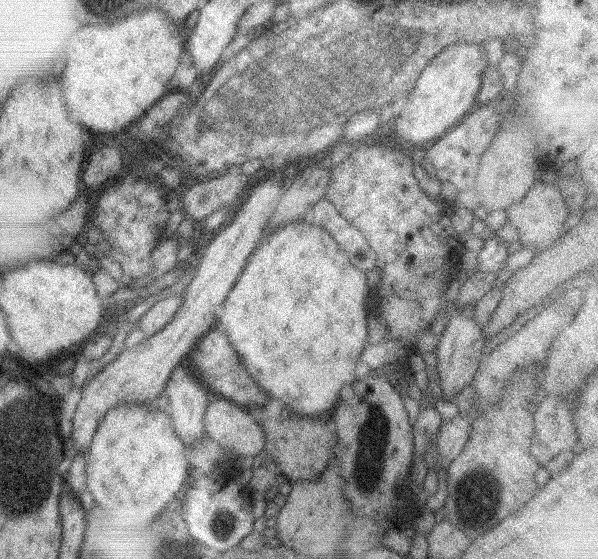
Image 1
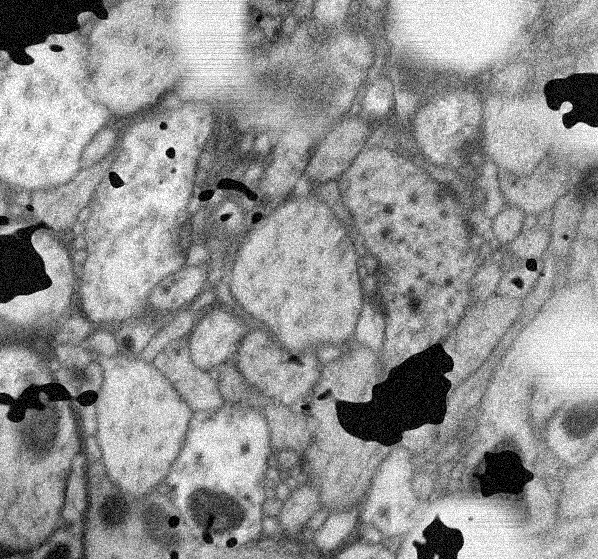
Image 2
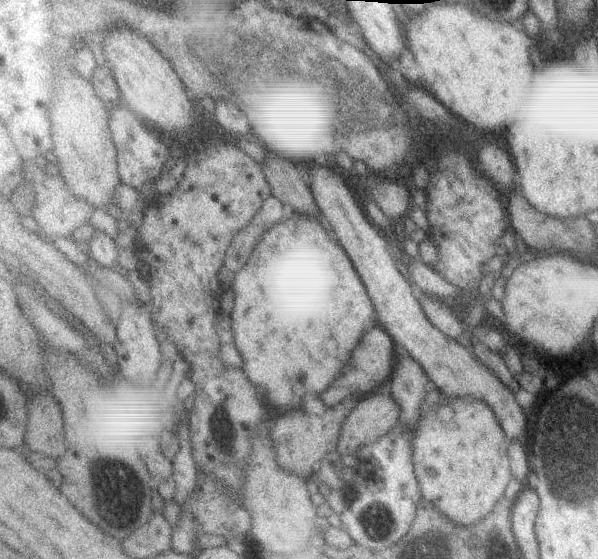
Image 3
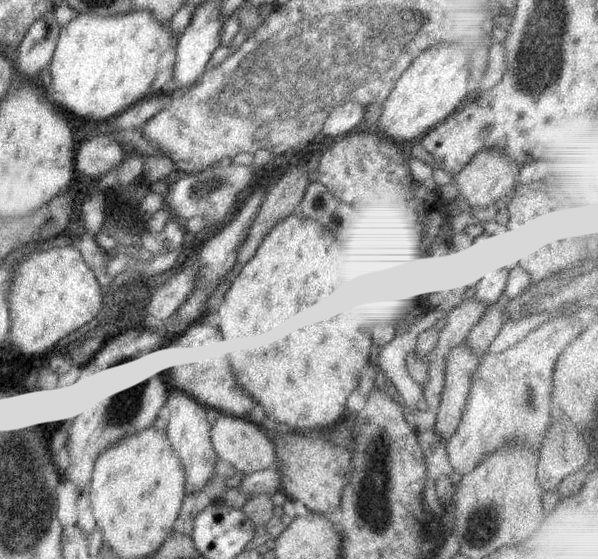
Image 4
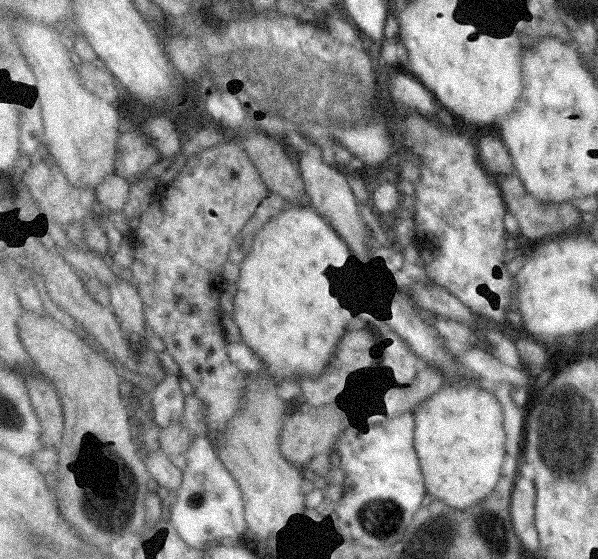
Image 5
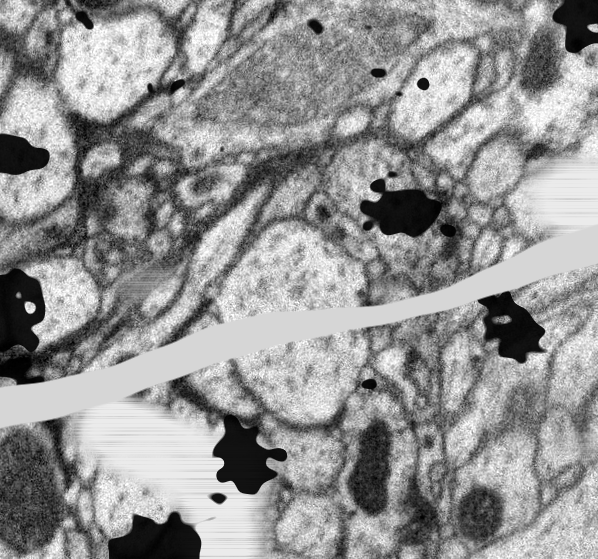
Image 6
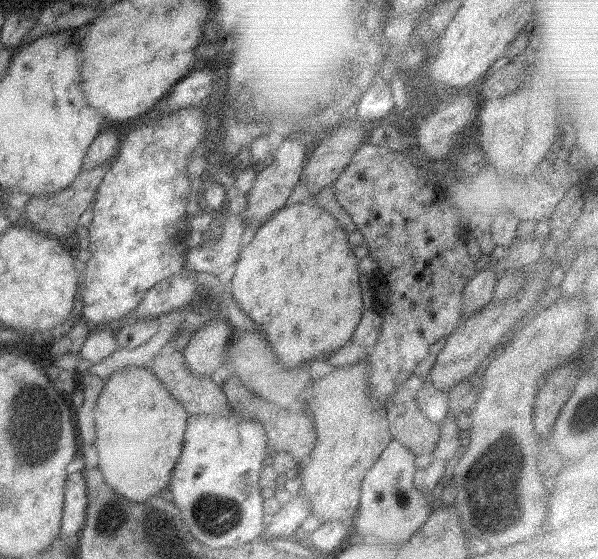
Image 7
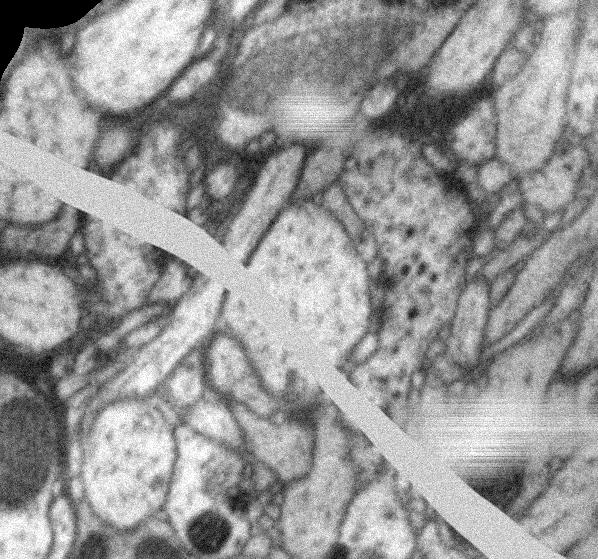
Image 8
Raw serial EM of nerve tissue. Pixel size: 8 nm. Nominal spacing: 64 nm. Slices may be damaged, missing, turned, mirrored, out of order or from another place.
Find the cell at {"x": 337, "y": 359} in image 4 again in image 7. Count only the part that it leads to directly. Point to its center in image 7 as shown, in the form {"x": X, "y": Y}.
{"x": 297, "y": 278}

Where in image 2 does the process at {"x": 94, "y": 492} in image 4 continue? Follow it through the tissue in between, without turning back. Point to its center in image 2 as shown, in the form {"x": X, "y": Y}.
{"x": 142, "y": 426}

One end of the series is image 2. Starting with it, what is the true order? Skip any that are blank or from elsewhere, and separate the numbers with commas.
2, 7, 5, 8, 3, 1, 6, 4

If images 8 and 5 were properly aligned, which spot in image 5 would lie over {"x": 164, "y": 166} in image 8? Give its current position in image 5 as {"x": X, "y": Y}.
{"x": 445, "y": 182}

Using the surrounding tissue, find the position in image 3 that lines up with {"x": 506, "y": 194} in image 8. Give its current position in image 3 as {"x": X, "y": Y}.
{"x": 105, "y": 213}

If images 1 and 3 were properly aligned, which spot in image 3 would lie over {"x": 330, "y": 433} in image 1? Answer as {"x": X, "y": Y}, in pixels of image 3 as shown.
{"x": 267, "y": 433}

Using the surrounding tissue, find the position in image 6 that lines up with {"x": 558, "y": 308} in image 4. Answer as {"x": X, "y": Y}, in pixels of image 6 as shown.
{"x": 557, "y": 307}

